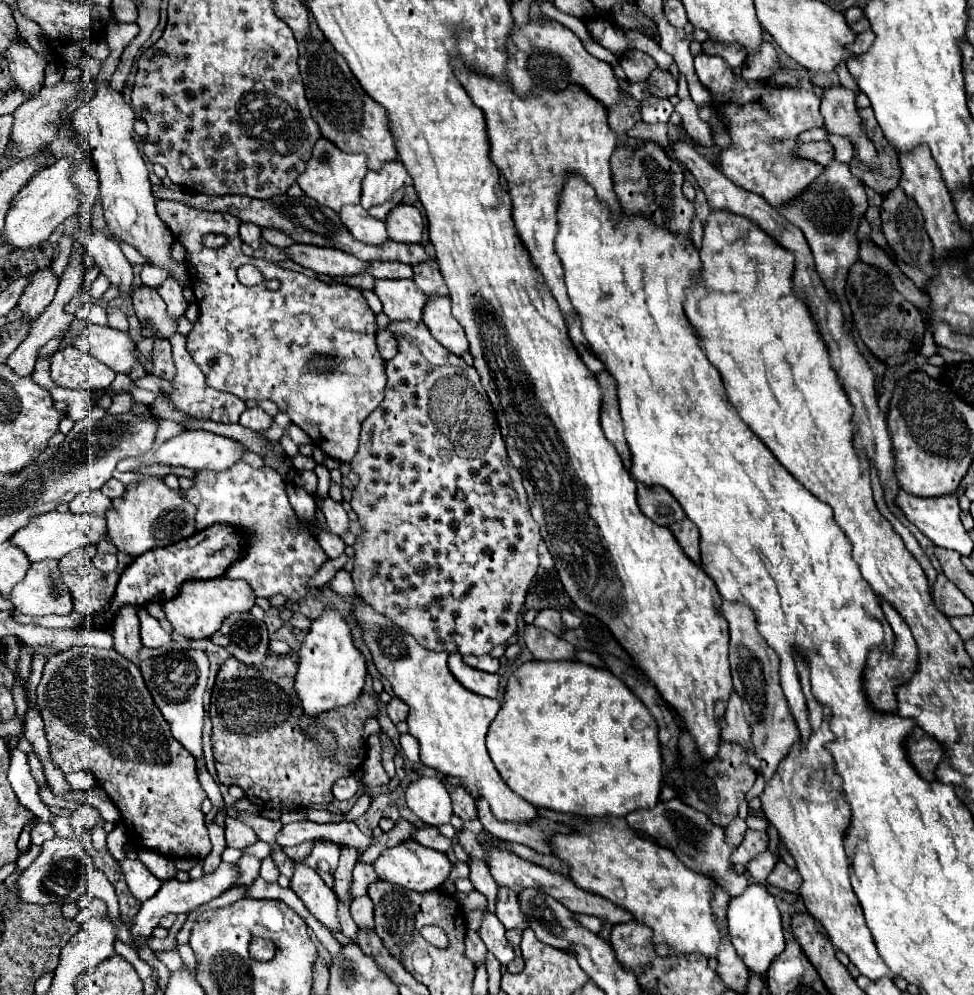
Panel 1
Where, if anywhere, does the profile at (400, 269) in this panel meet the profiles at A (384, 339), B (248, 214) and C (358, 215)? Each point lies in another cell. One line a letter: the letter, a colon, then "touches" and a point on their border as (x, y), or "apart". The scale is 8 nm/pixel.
A: apart
B: touches (393, 261)
C: apart

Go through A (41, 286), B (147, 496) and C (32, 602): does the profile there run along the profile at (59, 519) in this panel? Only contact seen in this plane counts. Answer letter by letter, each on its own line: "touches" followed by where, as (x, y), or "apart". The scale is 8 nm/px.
A: apart
B: touches (106, 527)
C: touches (45, 559)

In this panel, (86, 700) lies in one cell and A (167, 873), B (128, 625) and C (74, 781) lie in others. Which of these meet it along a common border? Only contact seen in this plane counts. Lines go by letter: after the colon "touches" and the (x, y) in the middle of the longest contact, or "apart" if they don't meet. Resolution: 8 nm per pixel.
A: touches (156, 851)
B: touches (125, 658)
C: touches (84, 771)

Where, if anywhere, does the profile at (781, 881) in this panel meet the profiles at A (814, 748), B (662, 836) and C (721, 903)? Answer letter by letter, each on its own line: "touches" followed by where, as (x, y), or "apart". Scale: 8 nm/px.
A: touches (800, 877)
B: apart
C: apart

